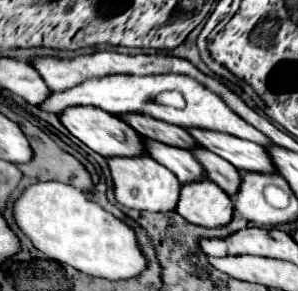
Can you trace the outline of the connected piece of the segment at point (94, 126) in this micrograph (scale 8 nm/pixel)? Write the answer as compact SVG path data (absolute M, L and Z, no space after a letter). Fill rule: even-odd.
M84 105L70 107L62 111L60 121L74 137L78 137L84 145L100 153L102 157L136 157L144 153L142 137L130 125L126 125L120 117L114 117L112 113L104 113L104 109L94 109Z

